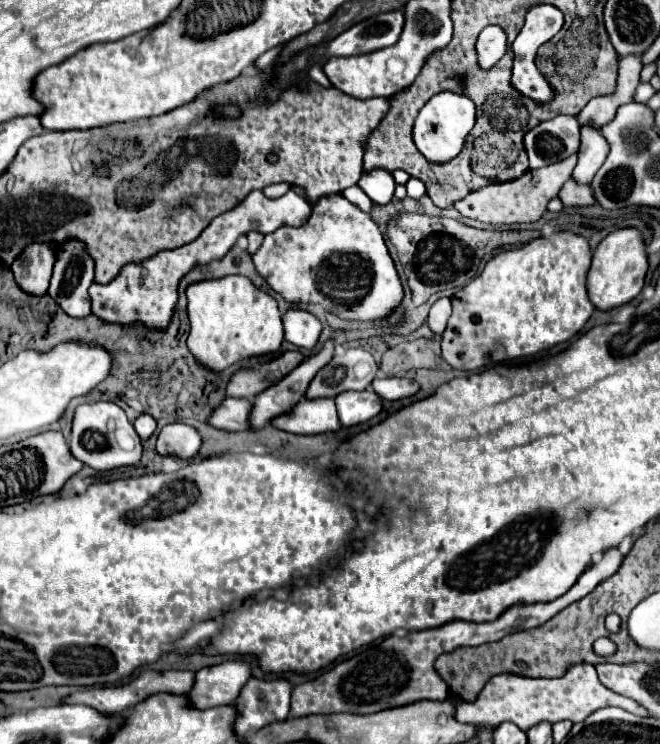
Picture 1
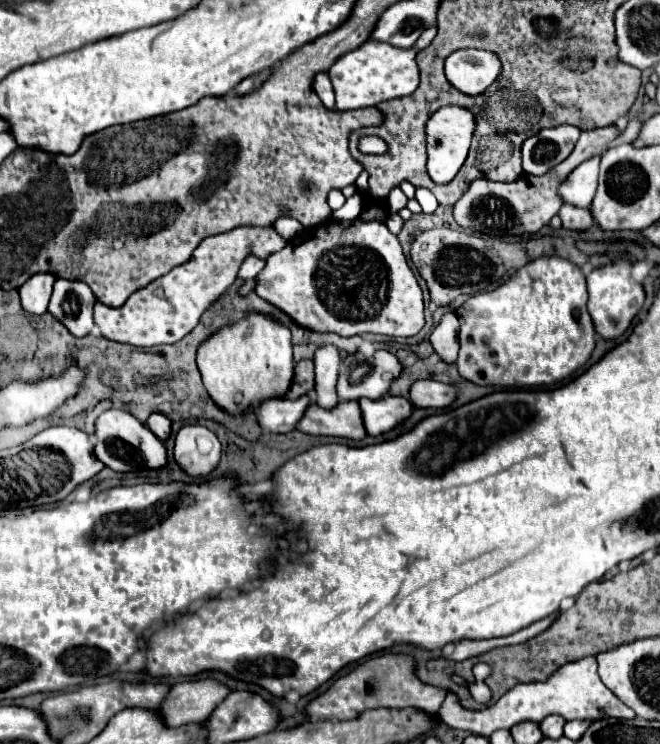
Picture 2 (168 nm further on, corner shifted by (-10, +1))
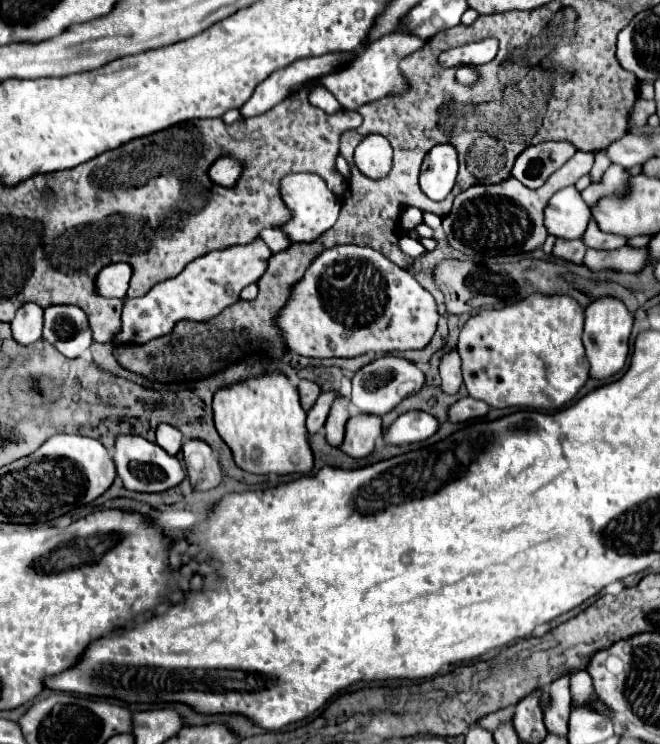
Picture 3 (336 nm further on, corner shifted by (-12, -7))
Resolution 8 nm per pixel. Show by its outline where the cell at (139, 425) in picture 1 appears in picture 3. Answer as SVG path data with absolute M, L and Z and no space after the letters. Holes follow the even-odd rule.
M158 425L156 443L170 455L178 455L182 445L182 433L172 425Z

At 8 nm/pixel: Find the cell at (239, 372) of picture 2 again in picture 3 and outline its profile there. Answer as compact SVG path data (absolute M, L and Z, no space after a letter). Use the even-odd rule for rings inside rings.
M282 373L246 379L214 395L216 431L230 447L236 465L254 475L306 475L312 471L314 455L304 421L306 411L300 407L298 391Z

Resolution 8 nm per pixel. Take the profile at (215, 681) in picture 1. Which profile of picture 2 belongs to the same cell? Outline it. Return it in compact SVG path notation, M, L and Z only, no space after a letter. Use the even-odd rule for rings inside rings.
M216 679L184 681L170 689L164 699L162 715L170 727L180 727L186 723L200 723L230 695L230 687Z

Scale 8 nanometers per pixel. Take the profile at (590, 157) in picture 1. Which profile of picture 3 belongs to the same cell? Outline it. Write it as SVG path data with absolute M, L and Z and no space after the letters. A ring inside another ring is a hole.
M566 187L552 195L544 209L544 227L556 239L580 239L590 221L590 207L576 187Z

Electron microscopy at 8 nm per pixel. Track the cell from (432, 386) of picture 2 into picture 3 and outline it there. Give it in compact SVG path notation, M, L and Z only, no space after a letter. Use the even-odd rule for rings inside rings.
M466 397L466 399L460 399L458 403L454 403L450 407L448 417L452 423L464 423L470 419L484 417L484 415L488 415L488 411L490 411L490 407L484 401L476 401L472 397Z

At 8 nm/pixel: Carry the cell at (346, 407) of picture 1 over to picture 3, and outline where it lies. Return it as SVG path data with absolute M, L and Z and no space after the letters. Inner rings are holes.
M408 411L400 415L390 429L386 431L386 443L390 445L408 445L408 443L420 443L432 437L438 431L440 423L424 413L424 411Z

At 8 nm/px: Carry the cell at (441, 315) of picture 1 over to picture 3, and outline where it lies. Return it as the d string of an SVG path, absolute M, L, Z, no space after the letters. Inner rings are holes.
M456 351L442 357L440 377L442 377L442 391L446 395L458 393L458 389L462 385L462 369L460 369L460 357Z

